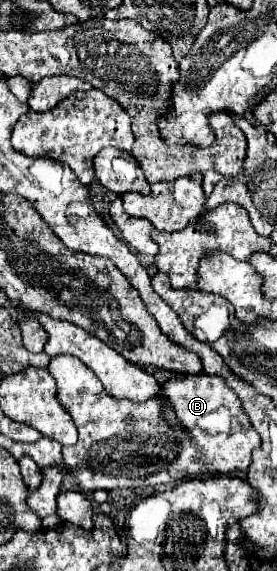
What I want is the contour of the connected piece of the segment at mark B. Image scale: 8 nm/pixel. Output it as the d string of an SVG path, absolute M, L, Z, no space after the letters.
M62 355L50 361L48 371L56 379L58 401L74 419L80 439L74 446L62 447L62 463L52 463L40 469L44 479L26 499L40 519L56 513L62 473L66 471L76 477L80 489L88 491L174 485L190 475L202 473L202 465L212 473L246 471L250 467L252 451L260 447L260 435L242 411L240 399L220 377L200 373L186 375L184 379L170 379L162 385L162 395L170 399L176 417L186 427L186 431L176 433L176 429L168 427L162 419L160 401L150 399L146 403L132 403L126 399L110 399L100 379L80 359Z

